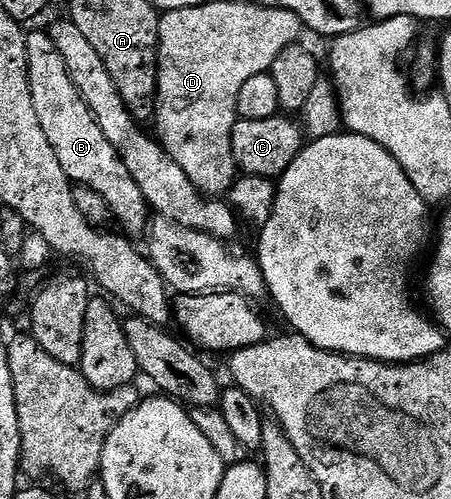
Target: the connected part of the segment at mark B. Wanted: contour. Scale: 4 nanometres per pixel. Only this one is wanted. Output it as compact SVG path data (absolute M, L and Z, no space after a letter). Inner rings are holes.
M31 30L26 36L26 52L32 106L36 109L36 117L40 117L40 129L44 129L48 145L52 145L52 153L56 153L60 161L60 169L64 169L71 184L90 187L100 193L100 197L108 201L111 216L116 223L118 219L119 225L123 227L119 228L127 236L141 236L147 230L151 209L144 193L140 193L140 185L132 181L128 165L120 161L116 149L108 137L104 137L100 125L96 125L96 117L92 117L84 97L80 97L68 73L68 65L64 65L64 57L60 57L60 49L56 49L52 37L45 30Z

